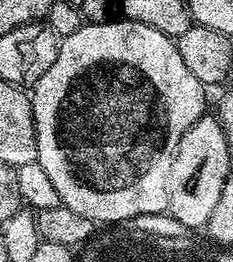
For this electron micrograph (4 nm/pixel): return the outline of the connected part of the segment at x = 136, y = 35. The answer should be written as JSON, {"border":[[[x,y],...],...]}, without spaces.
{"border":[[[109,18],[102,24],[84,22],[76,33],[61,39],[58,58],[54,58],[54,66],[50,66],[50,70],[46,70],[42,78],[38,78],[30,92],[38,142],[36,159],[39,160],[42,170],[46,170],[46,175],[53,180],[54,187],[58,189],[60,203],[74,210],[74,214],[82,214],[82,218],[90,218],[100,226],[131,222],[135,216],[167,213],[170,166],[174,166],[174,154],[178,150],[178,142],[182,142],[182,134],[186,134],[186,130],[190,130],[190,126],[194,126],[194,122],[198,122],[201,116],[205,115],[204,92],[205,85],[200,84],[198,78],[190,74],[186,62],[182,62],[182,54],[178,54],[175,39],[162,34],[162,30],[142,26],[142,22],[123,18]]]}

